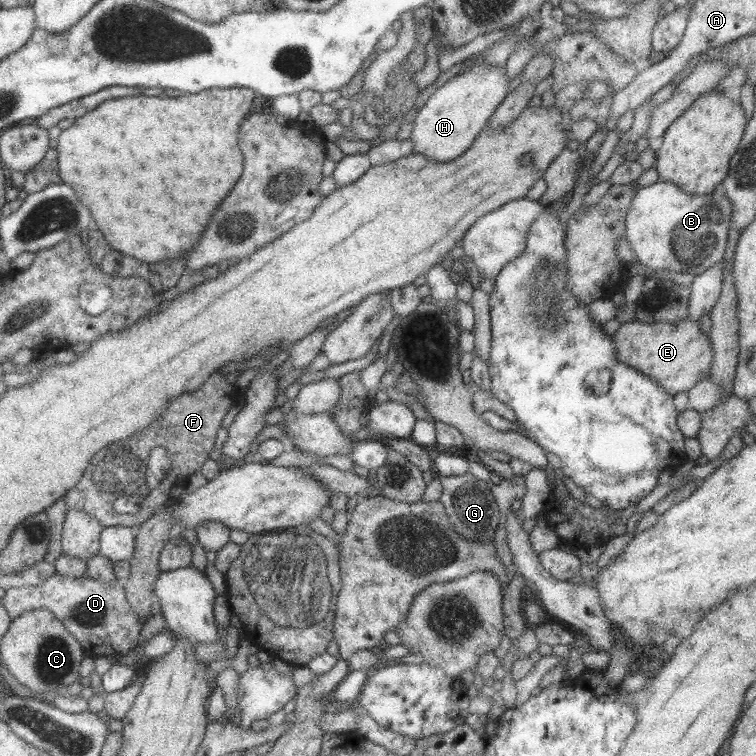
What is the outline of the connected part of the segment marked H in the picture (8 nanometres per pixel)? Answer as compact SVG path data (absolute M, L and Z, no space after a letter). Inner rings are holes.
M488 63L474 65L450 78L443 86L437 88L424 106L419 109L410 138L413 142L412 154L422 153L425 157L431 158L432 161L438 162L448 162L464 154L472 146L476 137L485 129L500 103L504 98L507 98L510 81L505 64L497 67Z

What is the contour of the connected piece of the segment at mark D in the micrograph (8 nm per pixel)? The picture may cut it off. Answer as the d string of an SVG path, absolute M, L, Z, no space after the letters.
M54 573L47 578L40 586L14 587L5 590L4 598L1 603L9 612L10 618L22 616L30 609L46 609L52 613L68 629L76 640L80 643L82 649L88 657L97 657L98 655L108 655L119 658L121 655L127 655L140 644L140 631L143 624L141 618L136 614L135 608L128 602L125 585L116 583L107 585L99 580L92 578L90 575L81 577L64 576L63 574Z

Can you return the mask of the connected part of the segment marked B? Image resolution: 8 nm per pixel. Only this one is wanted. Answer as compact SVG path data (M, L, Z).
M658 179L649 186L640 187L634 195L626 218L626 239L632 246L634 260L650 269L702 274L716 264L722 263L732 224L732 203L722 183L708 194L695 195L682 190L677 184Z

